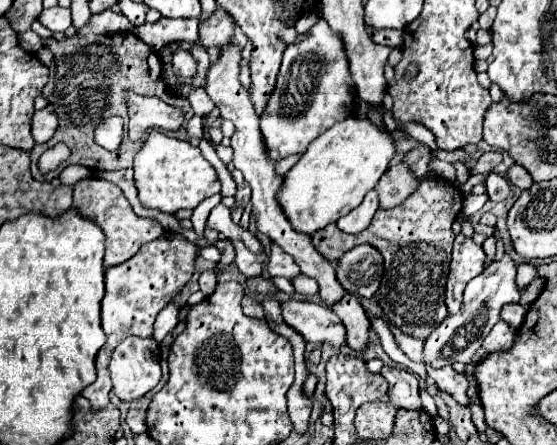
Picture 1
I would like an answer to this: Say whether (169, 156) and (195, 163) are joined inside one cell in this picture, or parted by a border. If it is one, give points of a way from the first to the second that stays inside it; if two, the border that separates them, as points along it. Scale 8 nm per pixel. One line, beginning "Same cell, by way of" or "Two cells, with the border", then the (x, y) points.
Same cell, by way of (182, 166)

